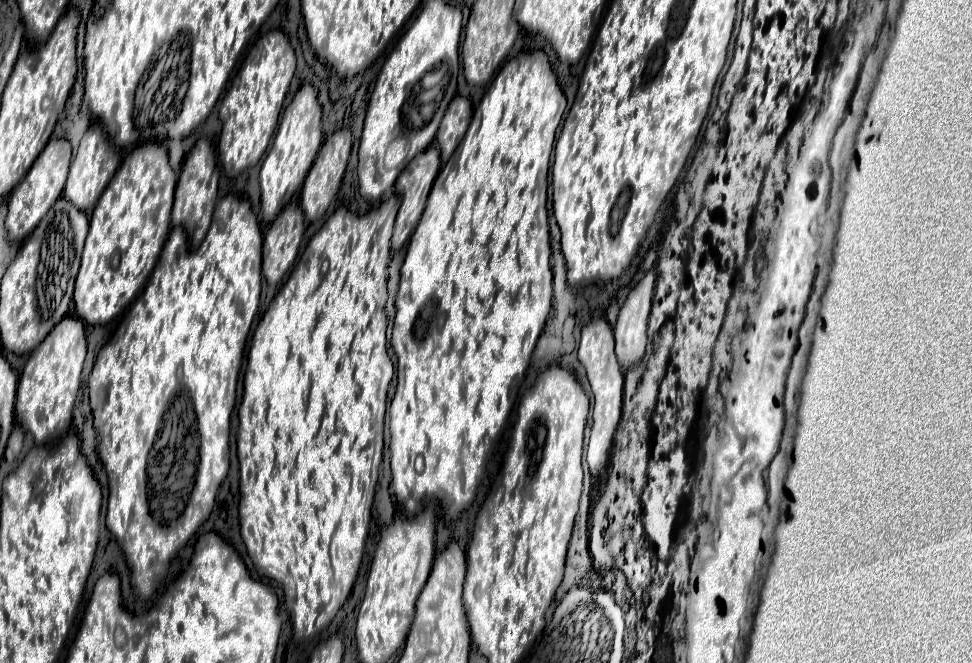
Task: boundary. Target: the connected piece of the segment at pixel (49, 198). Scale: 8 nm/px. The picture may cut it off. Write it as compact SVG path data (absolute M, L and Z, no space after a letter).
M51 138L39 158L29 168L27 176L13 188L9 196L9 212L7 212L7 232L9 240L21 244L41 222L41 218L49 212L49 208L55 204L55 200L61 196L67 172L69 172L69 160L71 160L71 144L65 138Z

